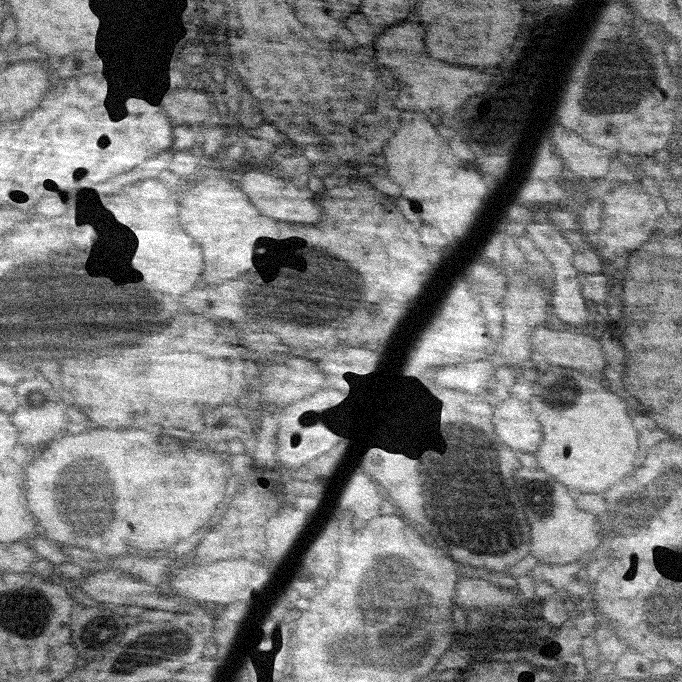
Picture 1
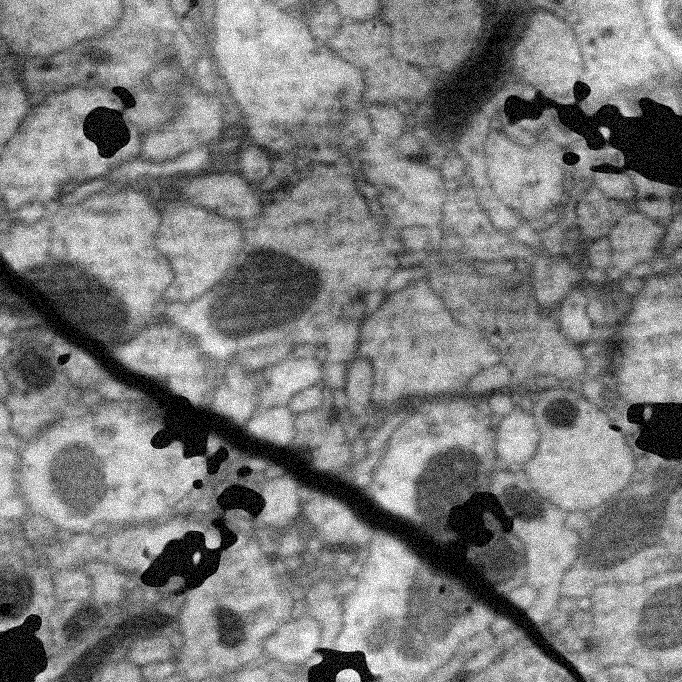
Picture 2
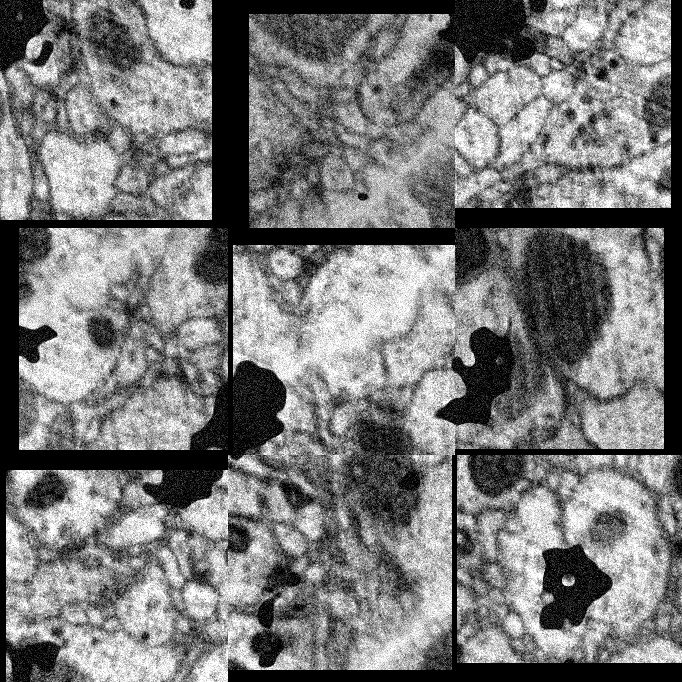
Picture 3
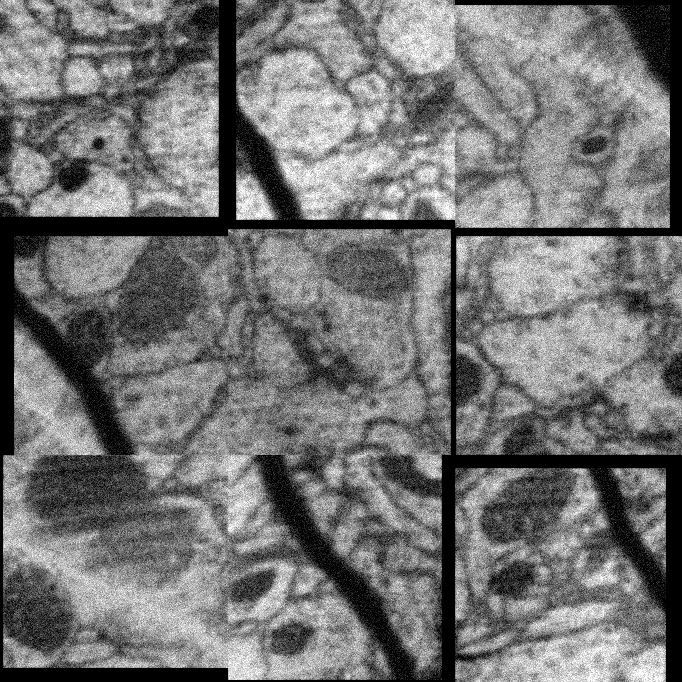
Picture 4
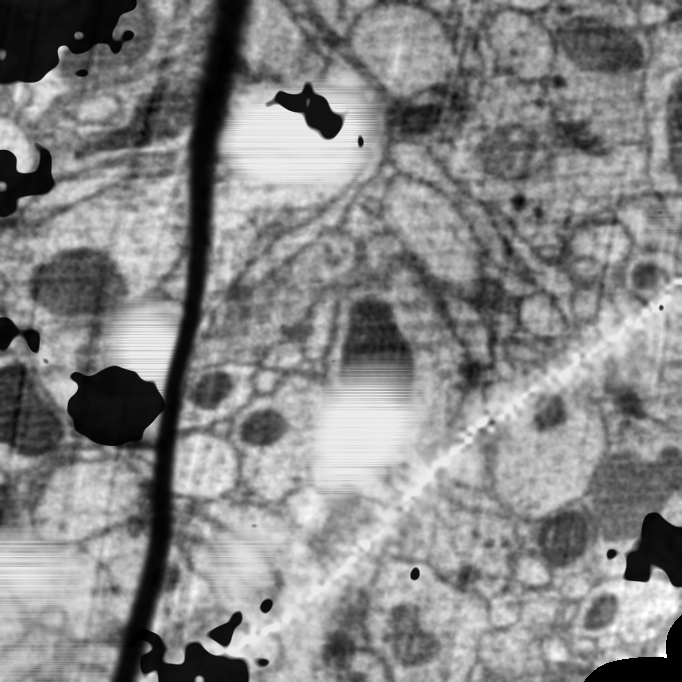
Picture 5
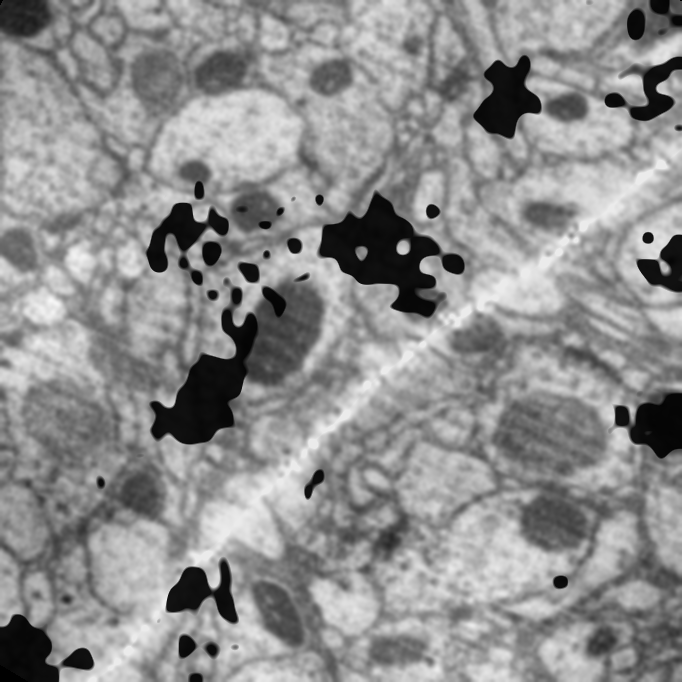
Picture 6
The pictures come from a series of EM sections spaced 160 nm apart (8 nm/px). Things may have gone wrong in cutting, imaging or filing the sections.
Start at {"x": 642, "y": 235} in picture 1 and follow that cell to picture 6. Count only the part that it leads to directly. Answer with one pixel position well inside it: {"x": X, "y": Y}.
{"x": 42, "y": 306}

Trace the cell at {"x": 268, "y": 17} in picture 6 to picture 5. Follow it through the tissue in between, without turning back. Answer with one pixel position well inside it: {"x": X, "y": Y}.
{"x": 530, "y": 571}

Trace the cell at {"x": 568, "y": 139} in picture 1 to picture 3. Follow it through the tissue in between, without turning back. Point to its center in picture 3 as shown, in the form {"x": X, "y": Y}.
{"x": 515, "y": 138}

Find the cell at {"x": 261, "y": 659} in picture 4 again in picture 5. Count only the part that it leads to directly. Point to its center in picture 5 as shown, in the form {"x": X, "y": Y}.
{"x": 201, "y": 466}

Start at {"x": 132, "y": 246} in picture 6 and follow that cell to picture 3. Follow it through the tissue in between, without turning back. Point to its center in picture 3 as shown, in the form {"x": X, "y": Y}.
{"x": 193, "y": 334}

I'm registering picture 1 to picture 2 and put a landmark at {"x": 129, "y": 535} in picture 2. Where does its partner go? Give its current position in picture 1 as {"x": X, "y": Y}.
{"x": 140, "y": 557}

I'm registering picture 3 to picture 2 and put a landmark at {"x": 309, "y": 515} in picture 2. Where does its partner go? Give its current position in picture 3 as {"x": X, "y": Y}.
{"x": 135, "y": 562}

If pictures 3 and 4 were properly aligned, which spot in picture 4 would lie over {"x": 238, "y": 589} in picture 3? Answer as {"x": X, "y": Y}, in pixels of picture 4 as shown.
{"x": 358, "y": 639}

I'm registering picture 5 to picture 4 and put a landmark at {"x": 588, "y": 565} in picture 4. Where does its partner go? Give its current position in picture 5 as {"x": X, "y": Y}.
{"x": 154, "y": 127}

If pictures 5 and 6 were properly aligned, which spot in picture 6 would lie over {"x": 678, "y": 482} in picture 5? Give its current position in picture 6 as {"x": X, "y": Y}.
{"x": 108, "y": 59}

